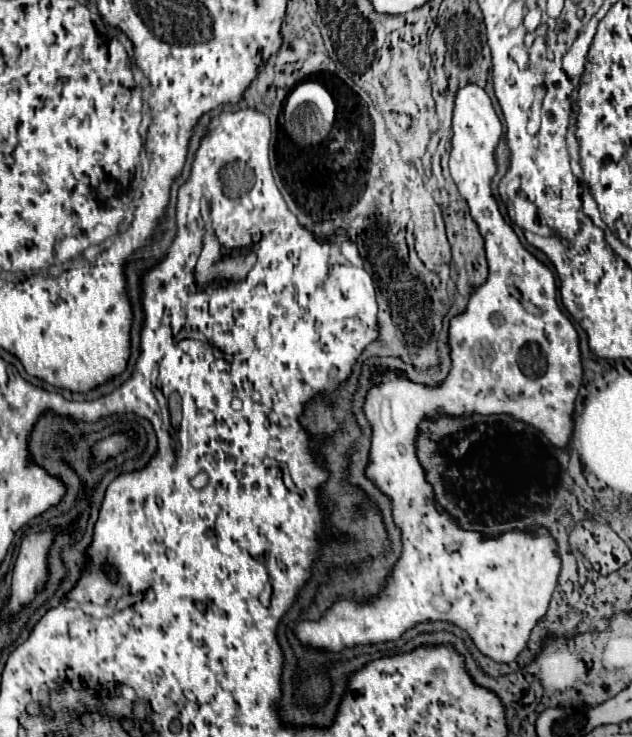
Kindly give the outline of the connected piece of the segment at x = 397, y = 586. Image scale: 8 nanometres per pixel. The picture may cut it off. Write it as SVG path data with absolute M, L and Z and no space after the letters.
M468 84L458 90L454 106L454 124L452 124L452 152L450 152L450 172L470 206L470 214L480 228L480 234L486 242L486 258L490 266L490 276L486 284L472 292L466 312L450 320L450 346L452 346L452 370L446 382L438 388L426 388L412 384L404 374L388 372L382 378L376 378L380 386L372 388L366 400L366 414L374 430L372 448L370 448L370 466L368 476L380 486L382 492L390 494L394 502L394 518L402 528L404 554L394 570L392 580L388 582L382 598L372 604L356 604L342 600L328 612L320 622L302 622L296 628L298 638L304 644L316 648L342 650L354 644L376 644L386 640L398 640L404 630L412 628L424 620L450 620L464 628L474 644L496 662L512 662L528 642L530 630L546 614L552 592L560 574L560 556L558 542L552 532L544 526L536 530L508 530L498 536L488 536L480 530L464 530L456 518L448 512L436 508L434 486L426 478L426 470L418 460L418 434L422 422L438 422L444 416L450 418L470 418L474 414L494 416L510 414L522 424L538 428L554 448L566 448L574 432L574 412L576 396L582 382L582 358L580 358L580 338L568 316L562 314L556 302L554 274L538 258L534 258L518 240L512 226L500 214L498 202L492 194L492 178L498 170L496 146L502 136L502 124L492 108L488 94L476 86Z

